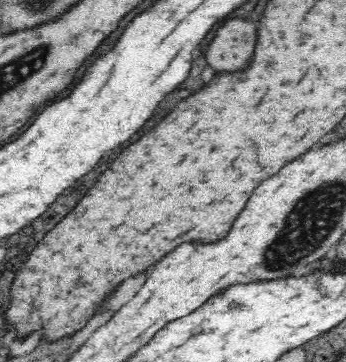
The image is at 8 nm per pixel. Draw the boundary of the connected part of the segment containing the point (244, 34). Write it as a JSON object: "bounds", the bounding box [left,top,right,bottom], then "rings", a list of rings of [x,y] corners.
{"bounds":[205,18,256,70],"rings":[[[244,18],[226,20],[214,33],[205,57],[214,70],[242,68],[256,44],[256,26]]]}

